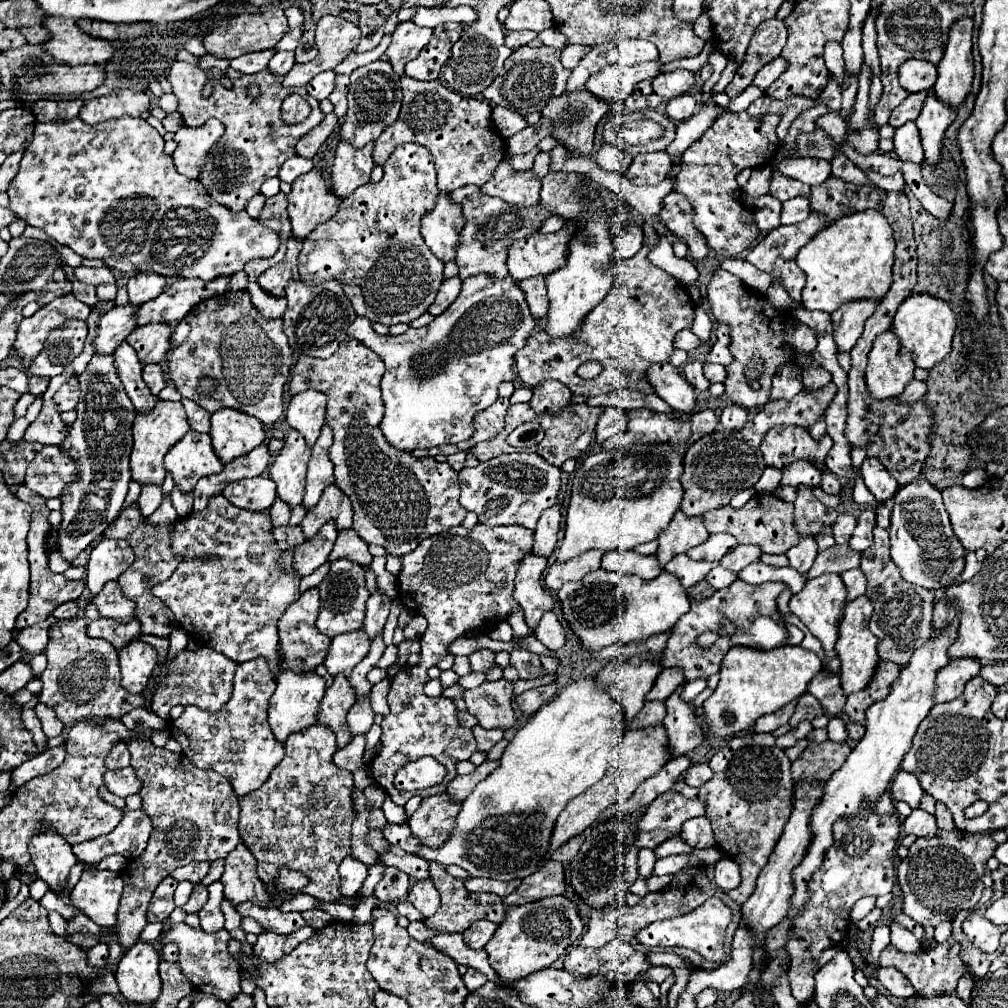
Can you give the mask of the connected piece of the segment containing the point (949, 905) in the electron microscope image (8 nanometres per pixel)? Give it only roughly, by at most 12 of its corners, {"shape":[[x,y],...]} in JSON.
{"shape":[[938,829],[898,865],[902,911],[924,927],[982,897],[996,841]]}

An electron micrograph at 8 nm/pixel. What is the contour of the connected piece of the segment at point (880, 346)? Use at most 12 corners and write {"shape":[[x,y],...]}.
{"shape":[[892,331],[874,339],[868,393],[892,399],[914,379],[910,353]]}

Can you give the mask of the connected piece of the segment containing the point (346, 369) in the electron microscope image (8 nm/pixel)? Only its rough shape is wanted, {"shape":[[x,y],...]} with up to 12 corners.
{"shape":[[346,337],[300,355],[290,393],[326,393],[354,531],[406,555],[460,525],[458,473],[390,447],[384,361]]}

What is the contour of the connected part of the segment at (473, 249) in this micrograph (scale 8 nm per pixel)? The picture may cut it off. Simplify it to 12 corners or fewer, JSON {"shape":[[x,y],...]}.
{"shape":[[476,185],[452,191],[460,279],[508,275],[506,247],[552,215]]}

